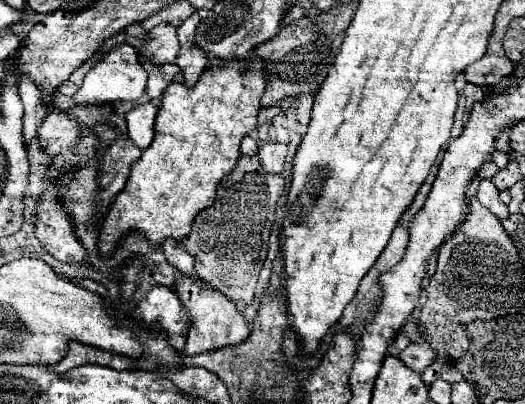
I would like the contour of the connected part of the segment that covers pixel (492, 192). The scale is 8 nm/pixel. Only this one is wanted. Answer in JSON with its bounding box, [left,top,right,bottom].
[477,179,509,219]

